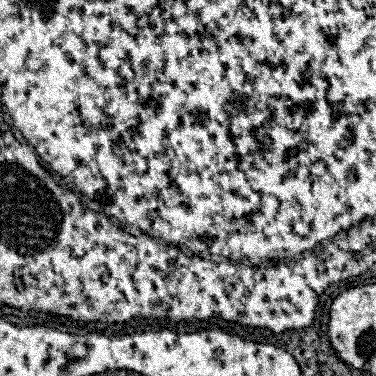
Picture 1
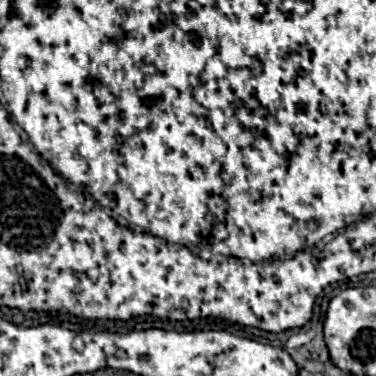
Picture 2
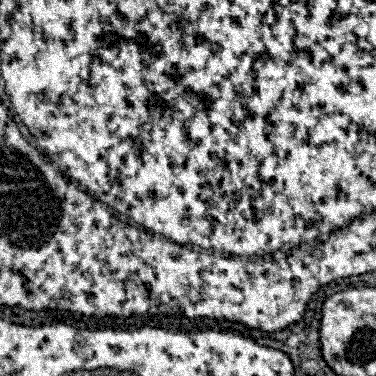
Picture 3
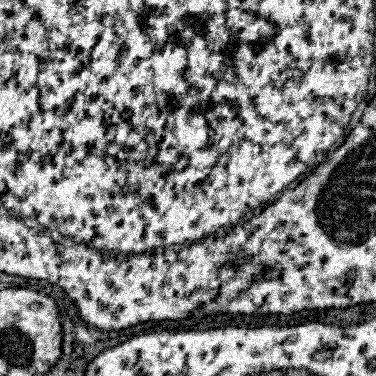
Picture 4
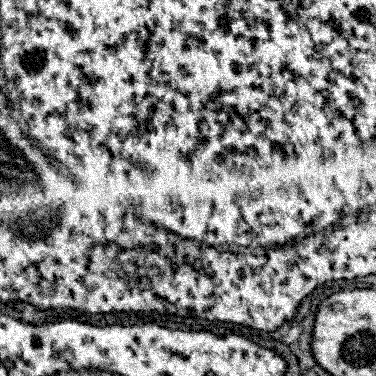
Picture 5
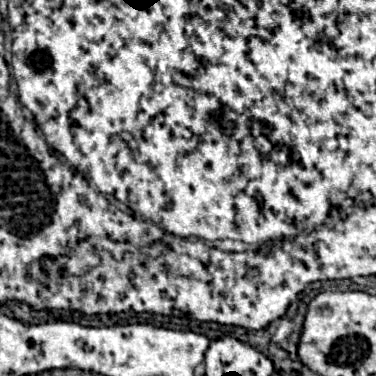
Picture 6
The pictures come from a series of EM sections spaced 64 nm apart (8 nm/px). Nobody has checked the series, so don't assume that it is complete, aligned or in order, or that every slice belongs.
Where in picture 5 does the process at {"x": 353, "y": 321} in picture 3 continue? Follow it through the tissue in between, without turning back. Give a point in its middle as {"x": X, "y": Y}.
{"x": 360, "y": 337}

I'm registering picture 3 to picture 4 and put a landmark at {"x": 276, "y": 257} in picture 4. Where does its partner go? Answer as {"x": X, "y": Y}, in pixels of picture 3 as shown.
{"x": 99, "y": 257}

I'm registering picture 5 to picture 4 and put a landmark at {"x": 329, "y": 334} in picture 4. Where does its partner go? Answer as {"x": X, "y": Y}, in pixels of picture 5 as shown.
{"x": 51, "y": 334}

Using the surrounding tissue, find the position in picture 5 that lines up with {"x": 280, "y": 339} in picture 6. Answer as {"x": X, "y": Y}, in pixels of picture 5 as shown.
{"x": 285, "y": 339}

